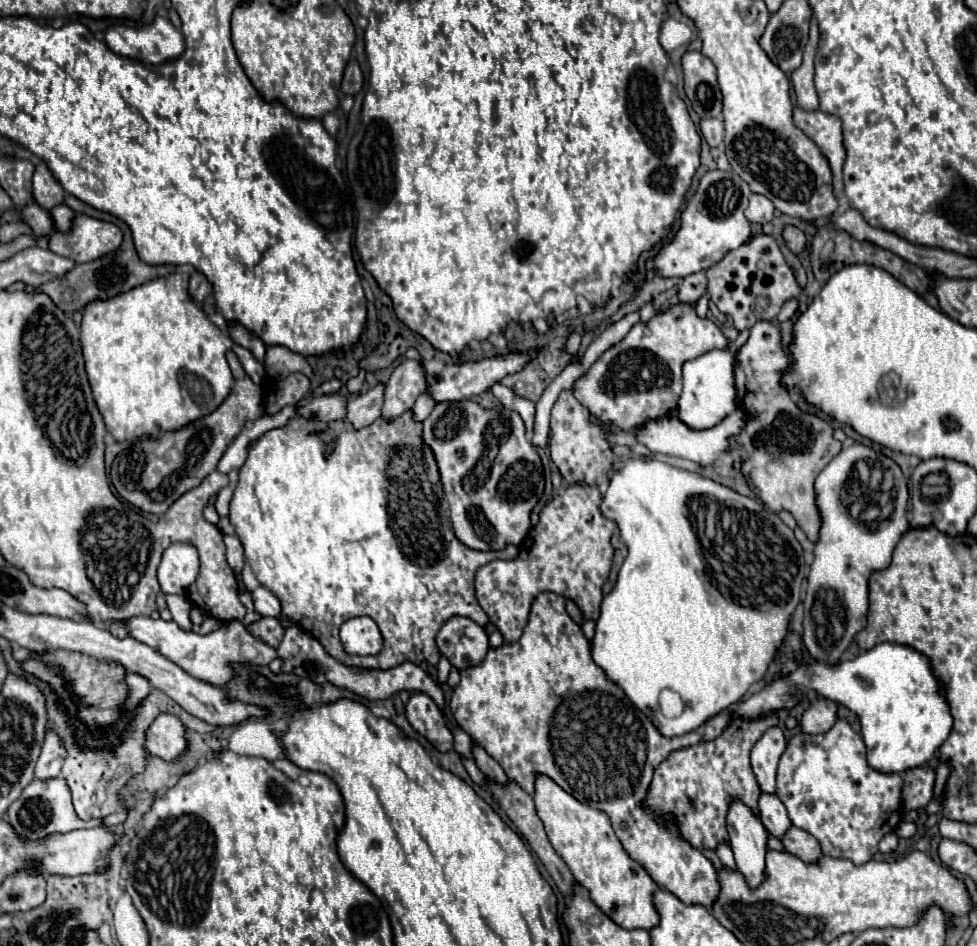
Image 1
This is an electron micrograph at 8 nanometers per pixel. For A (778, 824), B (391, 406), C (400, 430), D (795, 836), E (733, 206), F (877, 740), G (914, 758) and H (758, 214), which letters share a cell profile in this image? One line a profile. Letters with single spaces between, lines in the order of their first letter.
A
B
C
D
E
F G
H

